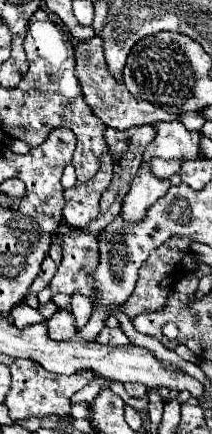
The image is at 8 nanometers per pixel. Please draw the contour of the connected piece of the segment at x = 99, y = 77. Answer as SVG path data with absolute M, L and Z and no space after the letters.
M99 36L89 38L89 42L79 42L75 46L75 70L77 70L77 78L83 90L83 98L89 104L89 108L93 110L93 114L105 122L105 126L115 128L115 130L127 130L133 126L141 126L141 124L153 124L159 120L177 120L177 114L167 114L163 112L159 106L153 106L149 102L137 100L129 94L129 90L125 88L123 82L113 82L113 76L105 64L105 56L103 56L103 40Z

